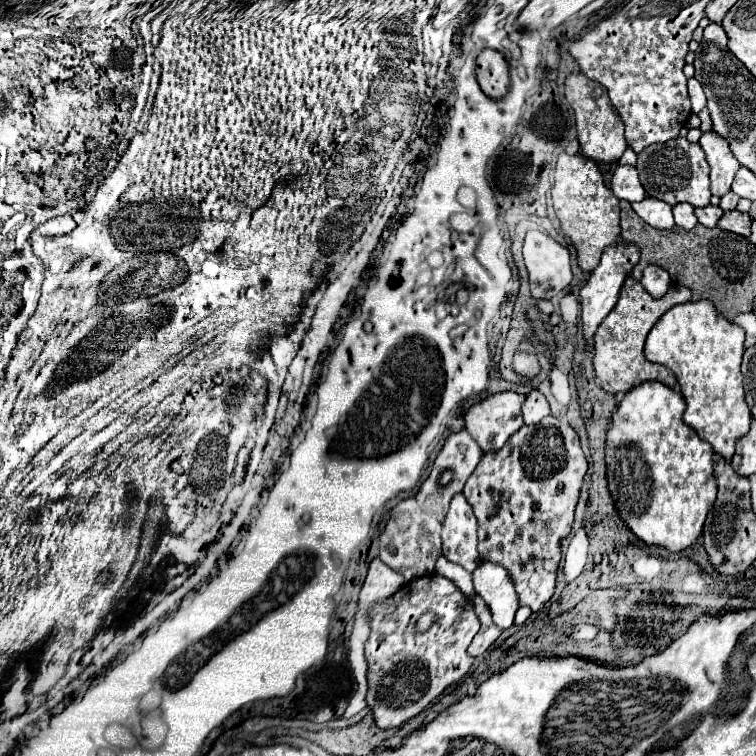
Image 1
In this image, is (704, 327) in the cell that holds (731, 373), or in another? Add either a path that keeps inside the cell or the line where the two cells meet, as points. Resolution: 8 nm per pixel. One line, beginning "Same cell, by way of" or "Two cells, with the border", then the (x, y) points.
Same cell, by way of (735, 369)

